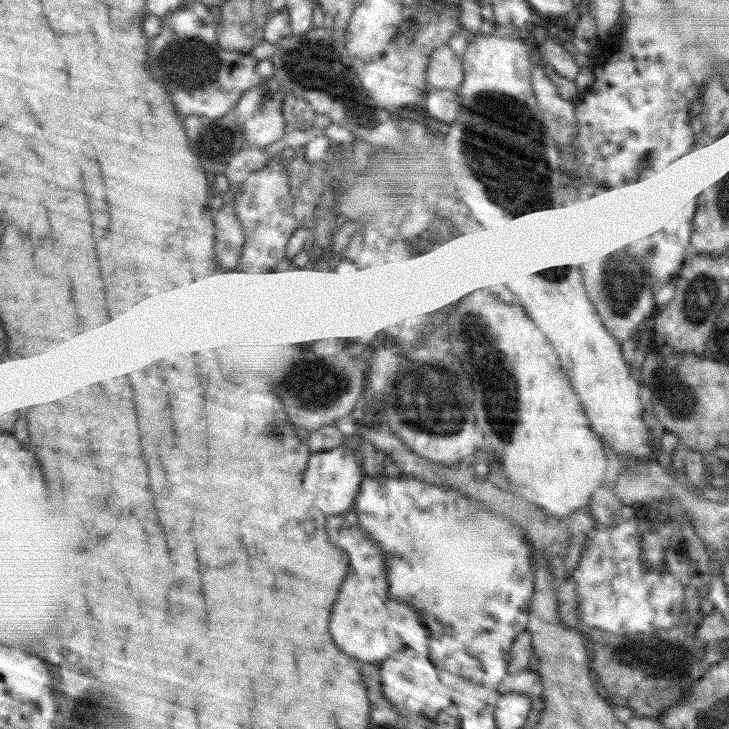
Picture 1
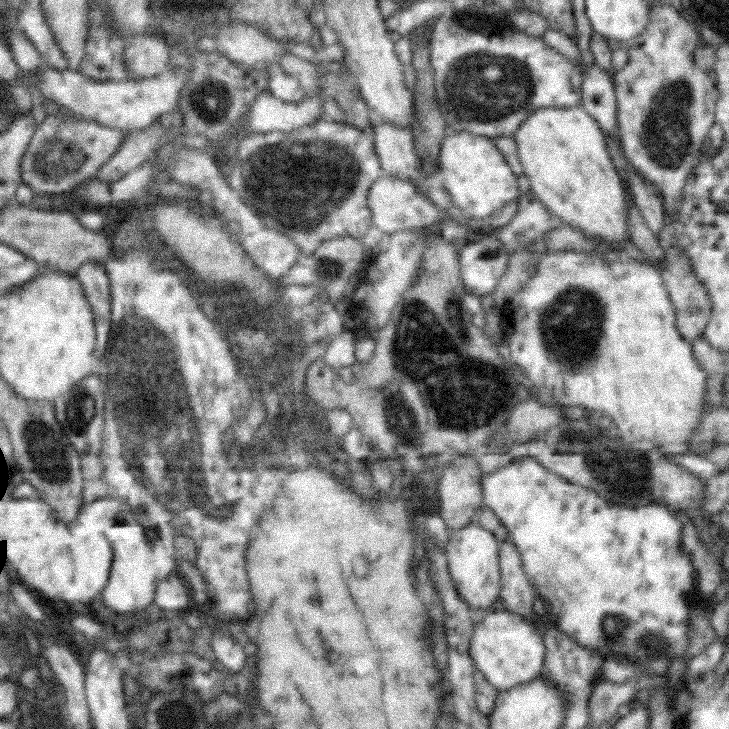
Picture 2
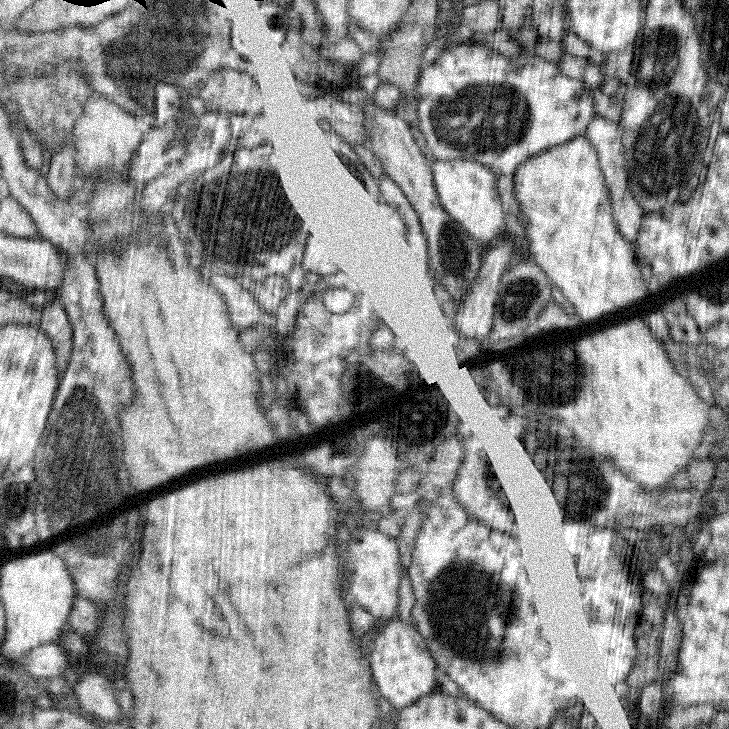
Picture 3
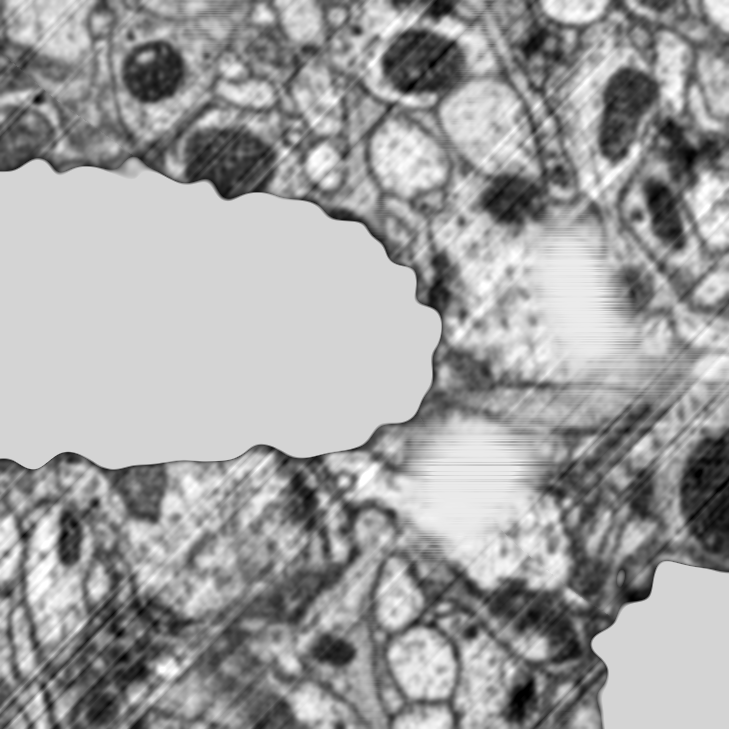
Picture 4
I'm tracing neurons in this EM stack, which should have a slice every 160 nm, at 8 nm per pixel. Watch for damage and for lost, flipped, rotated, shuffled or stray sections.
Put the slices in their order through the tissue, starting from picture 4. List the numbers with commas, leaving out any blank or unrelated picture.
4, 2, 3, 1

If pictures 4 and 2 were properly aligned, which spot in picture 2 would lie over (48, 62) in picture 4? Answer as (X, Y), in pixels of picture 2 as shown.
(107, 96)

